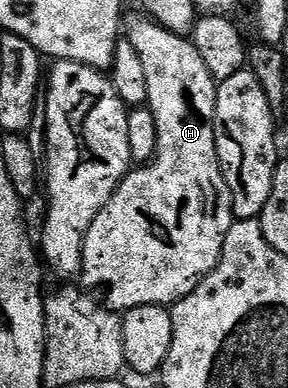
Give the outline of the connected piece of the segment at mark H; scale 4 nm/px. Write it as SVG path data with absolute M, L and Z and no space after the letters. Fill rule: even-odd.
M150 17L142 18L133 20L128 27L126 24L125 38L133 45L133 49L137 49L137 54L141 56L141 62L145 68L145 77L149 77L149 97L146 106L151 108L153 117L157 121L157 149L150 163L136 166L128 171L127 176L119 182L119 188L113 193L113 197L107 202L105 209L101 209L101 213L97 213L93 225L89 225L89 233L85 233L85 245L83 246L81 280L83 279L84 284L82 283L82 286L84 288L107 287L106 306L116 313L126 313L141 305L173 305L177 300L184 299L189 293L193 293L196 285L219 264L219 258L225 245L225 237L233 222L231 194L227 188L223 171L219 167L219 158L215 148L215 93L217 84L212 79L209 69L205 69L205 61L201 61L201 53L197 53L195 44L191 42L190 38L174 35L169 29L165 29Z

